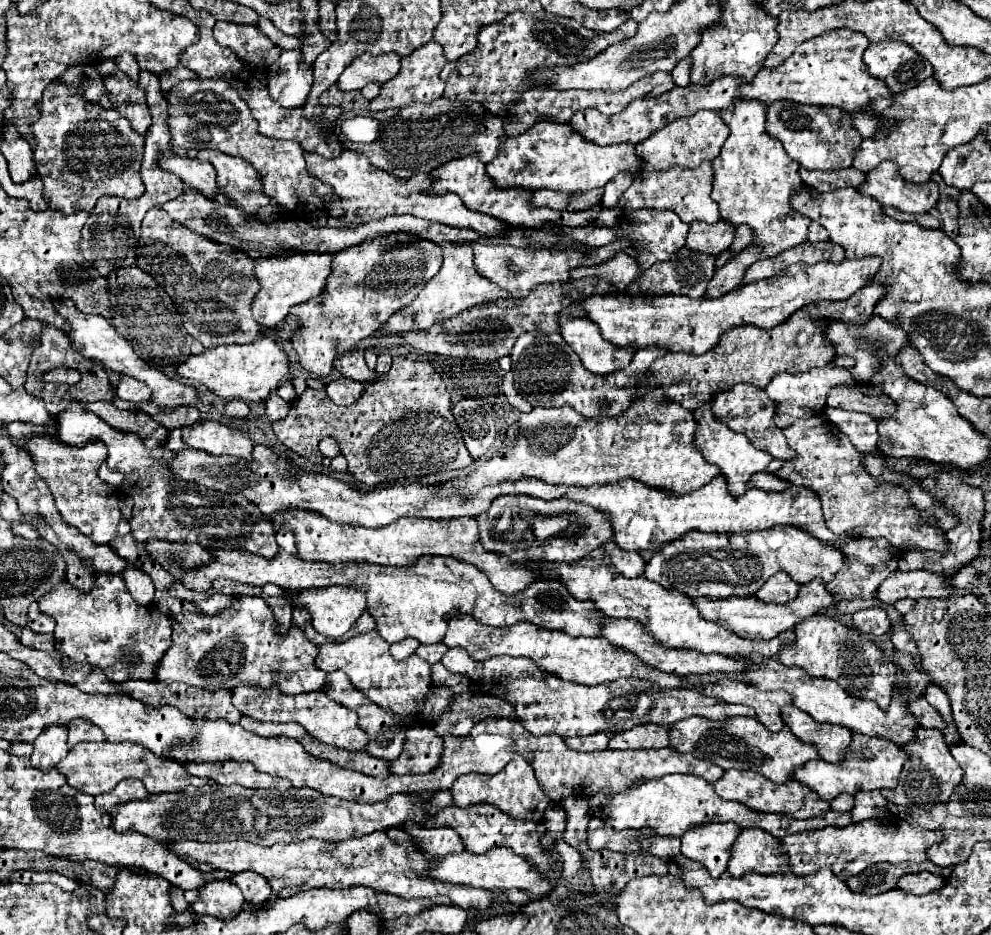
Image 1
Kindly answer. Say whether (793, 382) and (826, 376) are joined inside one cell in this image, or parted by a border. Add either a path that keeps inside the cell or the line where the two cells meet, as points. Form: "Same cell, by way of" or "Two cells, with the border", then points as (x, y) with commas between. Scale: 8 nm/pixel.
Same cell, by way of (810, 380)

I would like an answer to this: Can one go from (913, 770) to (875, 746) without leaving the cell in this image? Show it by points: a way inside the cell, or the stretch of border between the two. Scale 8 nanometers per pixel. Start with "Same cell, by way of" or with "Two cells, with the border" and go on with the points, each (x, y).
Two cells, with the border (881, 790), (885, 788), (894, 789), (898, 784), (899, 774), (902, 772), (902, 767), (907, 761), (907, 755), (902, 751), (901, 746)

